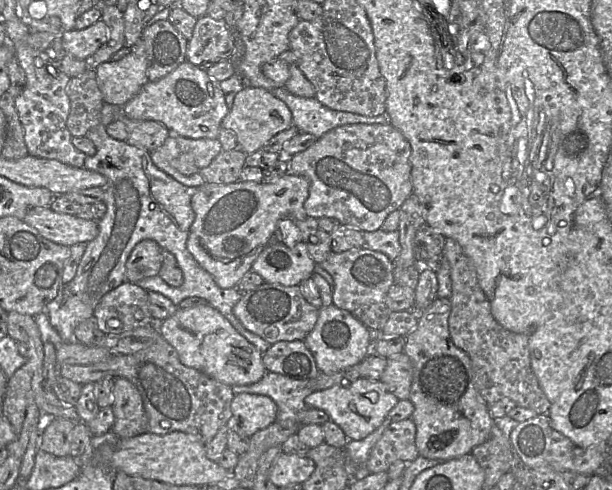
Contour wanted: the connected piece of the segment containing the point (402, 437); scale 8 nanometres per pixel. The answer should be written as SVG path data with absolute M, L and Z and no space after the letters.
M411 418L390 423L369 453L368 472L388 472L396 461L414 461L419 456L415 437L416 425Z

